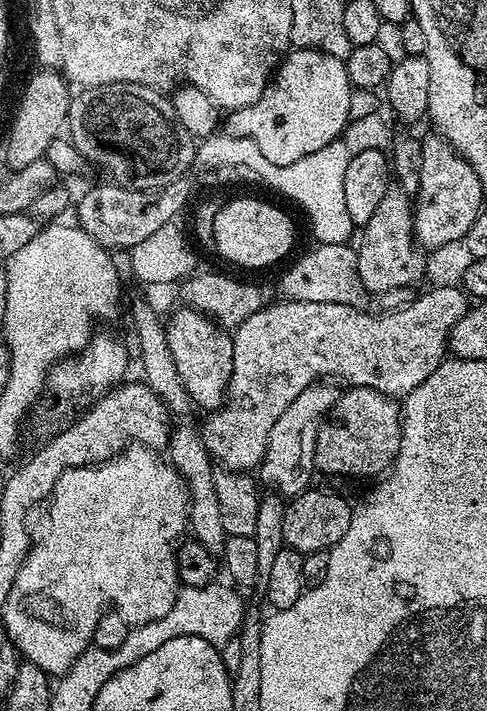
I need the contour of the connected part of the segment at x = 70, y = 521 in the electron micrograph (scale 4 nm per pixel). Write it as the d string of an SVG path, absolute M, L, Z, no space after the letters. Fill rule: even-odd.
M129 446L105 464L63 472L46 504L48 521L40 528L44 540L96 540L96 612L104 616L106 605L113 604L120 611L116 611L119 619L132 626L170 614L178 591L178 541L189 523L185 480L163 455L155 456L152 450Z

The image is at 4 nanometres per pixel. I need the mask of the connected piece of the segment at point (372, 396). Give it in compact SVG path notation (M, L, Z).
M377 388L341 391L330 415L321 423L316 439L315 467L332 476L376 476L391 469L402 442L402 408Z

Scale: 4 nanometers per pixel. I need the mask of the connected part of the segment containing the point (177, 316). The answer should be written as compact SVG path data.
M180 306L167 317L166 329L170 354L173 355L174 366L178 378L188 392L191 403L201 404L204 410L215 410L224 403L228 390L228 379L232 373L232 337L221 330L211 319L205 318L196 309Z

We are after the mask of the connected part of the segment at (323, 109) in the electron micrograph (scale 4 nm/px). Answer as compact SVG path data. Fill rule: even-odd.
M296 48L281 59L274 75L264 86L264 93L256 104L229 111L224 120L223 135L234 136L241 141L252 140L251 147L259 152L266 162L281 168L322 150L330 142L341 139L344 129L349 124L350 96L353 90L348 81L348 65L343 59L331 56L331 51L318 48Z

